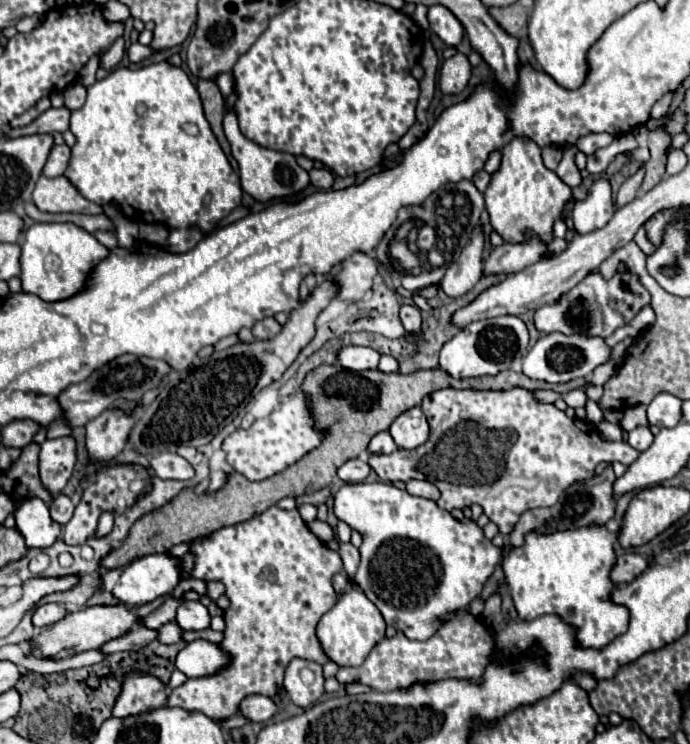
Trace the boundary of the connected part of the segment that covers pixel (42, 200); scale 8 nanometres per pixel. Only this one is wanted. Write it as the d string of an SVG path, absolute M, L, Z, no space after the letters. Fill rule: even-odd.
M40 176L32 192L32 200L38 210L50 212L50 214L58 214L58 212L100 214L102 212L100 206L86 200L64 176L58 176L58 178Z

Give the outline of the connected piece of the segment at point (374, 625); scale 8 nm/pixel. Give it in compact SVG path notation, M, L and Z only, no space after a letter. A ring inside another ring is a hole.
M348 588L344 594L340 594L338 602L316 624L316 636L324 654L338 666L360 666L374 644L384 638L384 632L386 624L380 610L366 598L362 590L356 588Z

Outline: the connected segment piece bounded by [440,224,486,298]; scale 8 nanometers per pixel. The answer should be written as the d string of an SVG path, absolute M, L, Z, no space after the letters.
M478 224L464 246L460 258L446 270L440 286L448 296L464 296L474 288L482 276L482 252L484 252L484 226Z

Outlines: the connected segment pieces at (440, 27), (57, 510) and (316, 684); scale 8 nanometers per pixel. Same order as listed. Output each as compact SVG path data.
M430 6L428 10L428 20L430 28L448 44L448 46L458 46L462 36L464 36L464 26L460 20L446 8L446 6Z
M58 494L58 496L50 502L50 516L52 516L52 520L56 520L58 524L64 526L64 524L72 518L72 514L74 514L74 504L72 504L72 500L70 500L68 496Z
M294 658L284 672L284 690L296 706L308 708L318 702L324 694L322 666L310 660Z

